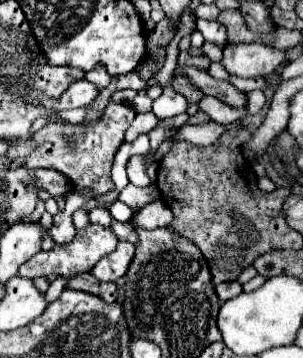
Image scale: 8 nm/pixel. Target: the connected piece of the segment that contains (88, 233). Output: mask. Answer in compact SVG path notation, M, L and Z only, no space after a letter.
M89 225L85 231L77 231L77 235L71 243L65 243L61 247L53 247L51 251L39 251L37 255L33 255L27 263L23 263L19 267L17 275L35 279L35 277L51 277L51 275L77 275L77 273L89 271L89 267L93 267L93 263L97 263L101 257L115 251L117 241L119 239L115 237L115 233L111 229Z

